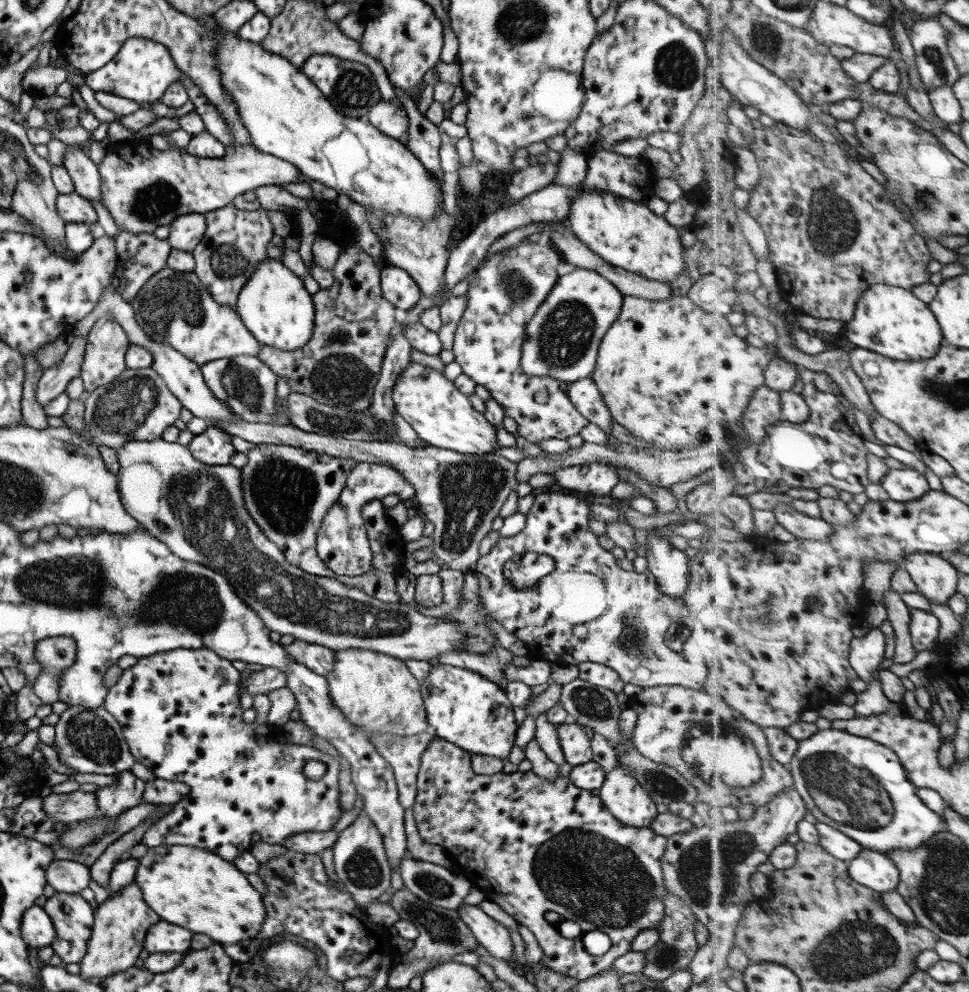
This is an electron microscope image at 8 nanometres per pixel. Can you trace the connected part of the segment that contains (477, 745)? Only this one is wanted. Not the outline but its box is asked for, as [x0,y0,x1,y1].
[420,663,517,759]

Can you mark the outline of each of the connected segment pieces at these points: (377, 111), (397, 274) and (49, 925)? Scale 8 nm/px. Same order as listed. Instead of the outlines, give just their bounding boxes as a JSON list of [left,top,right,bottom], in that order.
[[366,100,408,144],[381,265,421,309],[21,906,56,951]]

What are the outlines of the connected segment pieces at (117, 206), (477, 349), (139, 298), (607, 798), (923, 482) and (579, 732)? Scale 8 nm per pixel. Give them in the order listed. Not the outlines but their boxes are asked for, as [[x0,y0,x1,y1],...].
[[98,143,306,234],[453,242,589,445],[131,267,261,365],[599,761,658,828],[880,468,931,502],[556,722,593,766]]

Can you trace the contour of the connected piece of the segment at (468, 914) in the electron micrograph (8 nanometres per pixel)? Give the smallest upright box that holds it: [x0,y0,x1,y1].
[458,903,514,962]

